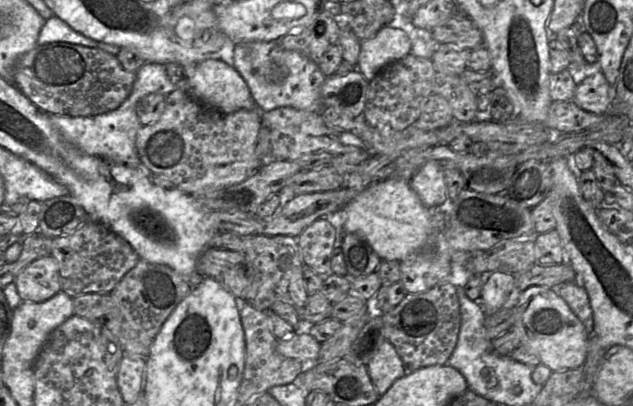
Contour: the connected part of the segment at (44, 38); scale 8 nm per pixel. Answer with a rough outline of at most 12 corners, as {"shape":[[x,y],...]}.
{"shape":[[56,16],[46,20],[37,44],[66,42],[116,57],[122,49],[90,39]]}

